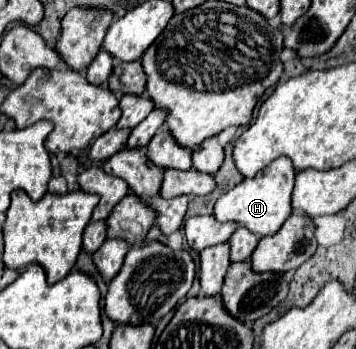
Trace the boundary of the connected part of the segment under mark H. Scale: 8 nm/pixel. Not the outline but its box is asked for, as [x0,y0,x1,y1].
[213,159,295,237]

